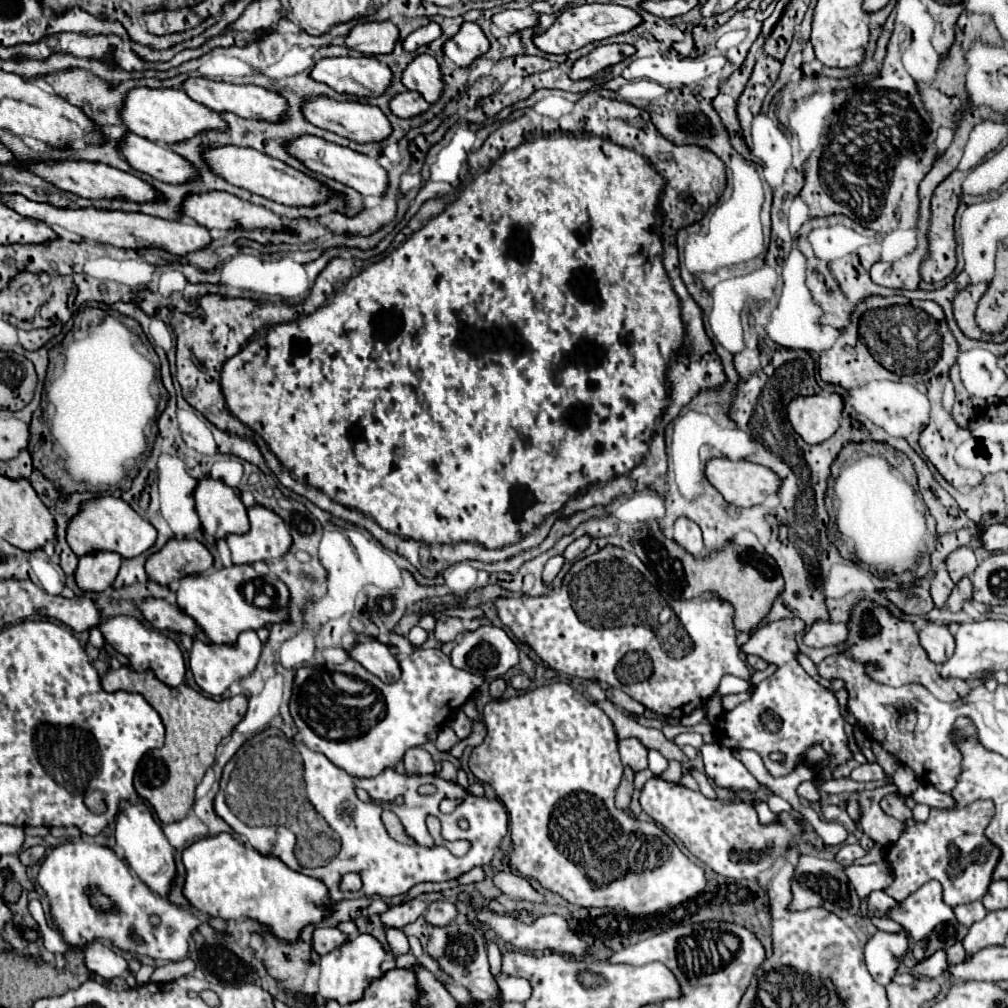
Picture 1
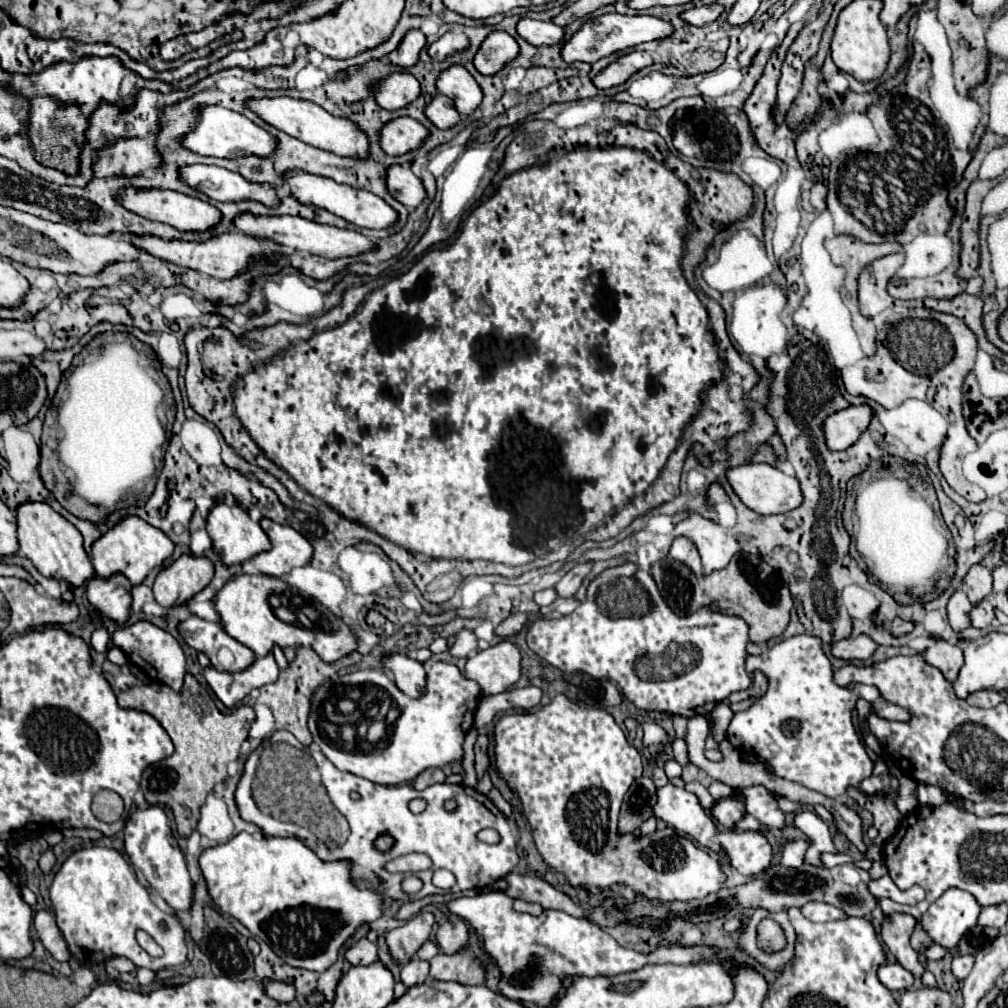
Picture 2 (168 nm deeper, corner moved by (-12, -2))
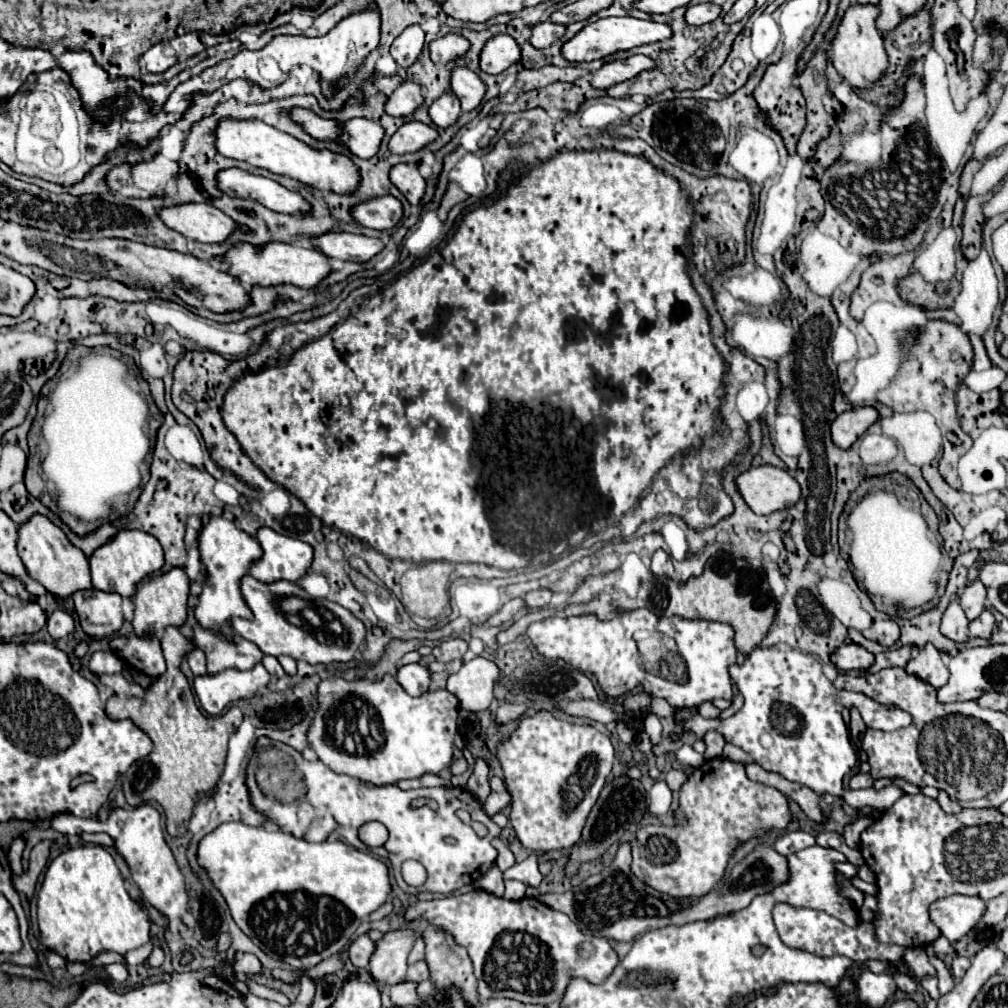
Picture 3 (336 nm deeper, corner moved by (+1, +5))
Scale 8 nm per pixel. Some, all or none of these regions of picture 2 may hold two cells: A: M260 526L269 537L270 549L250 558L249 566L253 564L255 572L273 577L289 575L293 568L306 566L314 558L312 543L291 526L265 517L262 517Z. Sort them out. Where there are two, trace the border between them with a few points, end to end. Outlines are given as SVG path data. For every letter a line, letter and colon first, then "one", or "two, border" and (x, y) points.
A: one

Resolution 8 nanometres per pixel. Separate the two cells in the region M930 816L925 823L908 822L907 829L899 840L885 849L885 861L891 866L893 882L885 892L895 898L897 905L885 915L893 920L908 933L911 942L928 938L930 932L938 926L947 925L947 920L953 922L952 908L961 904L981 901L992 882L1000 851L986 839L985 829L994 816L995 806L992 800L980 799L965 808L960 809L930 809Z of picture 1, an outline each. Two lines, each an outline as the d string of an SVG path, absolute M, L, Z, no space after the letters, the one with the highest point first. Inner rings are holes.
M980 799L965 808L960 809L930 809L930 816L925 823L916 821L908 822L907 829L901 834L899 840L885 849L885 861L891 866L893 882L885 892L895 898L897 903L905 900L906 896L916 892L925 882L937 880L942 887L942 899L951 909L961 904L981 901L992 882L993 869L995 868L1000 851L986 839L985 829L994 816L995 806L992 800Z
M929 880L891 908L885 917L899 923L914 942L928 938L936 927L947 925L947 920L953 922L954 912L943 902L941 884Z

